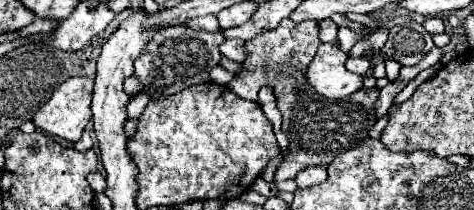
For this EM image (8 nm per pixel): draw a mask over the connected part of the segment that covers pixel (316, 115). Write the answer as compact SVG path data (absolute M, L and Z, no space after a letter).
M282 19L276 29L246 41L244 47L246 61L242 63L240 73L232 79L228 87L248 101L257 101L261 87L270 87L276 97L276 105L284 121L282 131L290 141L290 155L278 167L274 181L294 179L298 171L310 165L330 165L336 155L368 139L370 129L378 121L374 111L374 103L380 95L378 87L360 89L346 99L330 101L322 99L322 95L318 95L306 83L306 67L310 65L320 47L316 21L294 23L292 19Z

